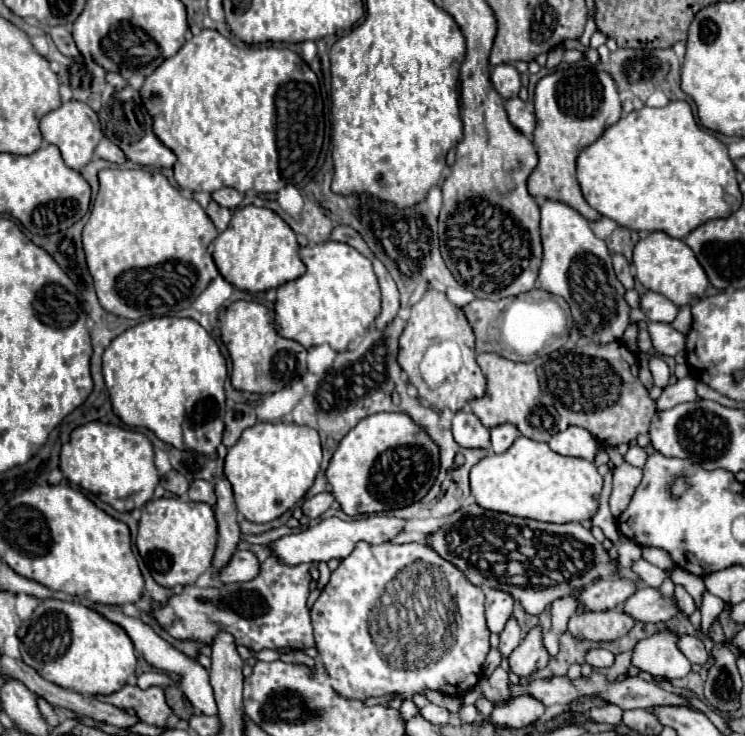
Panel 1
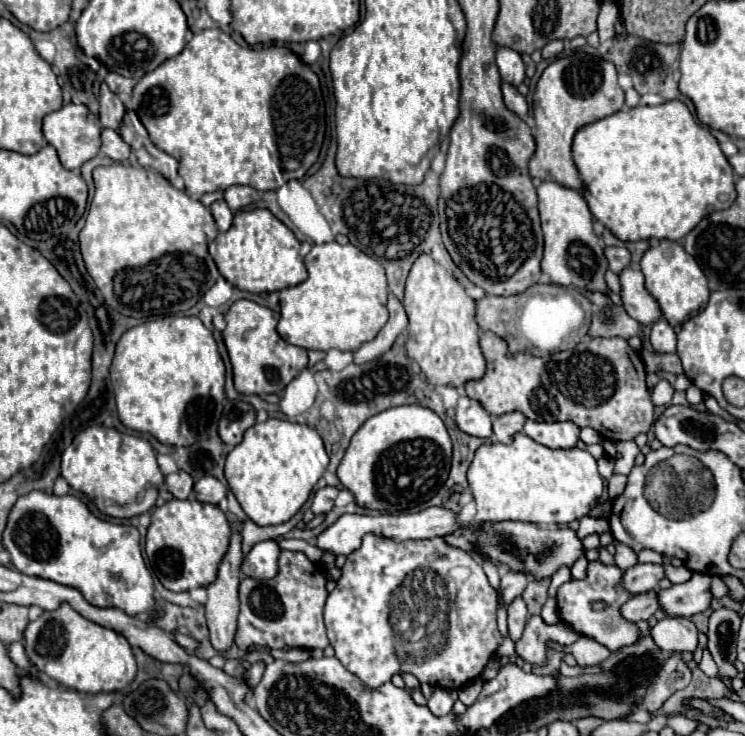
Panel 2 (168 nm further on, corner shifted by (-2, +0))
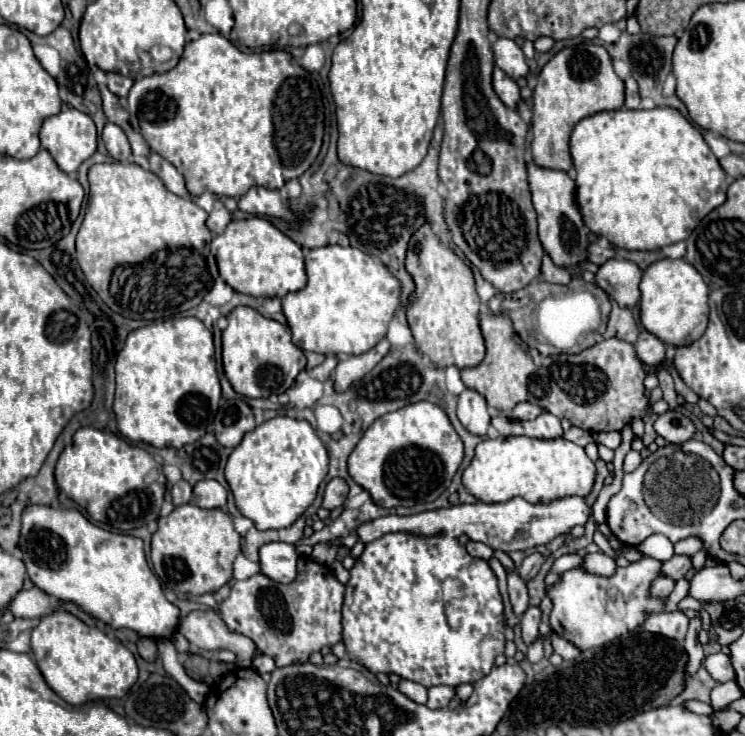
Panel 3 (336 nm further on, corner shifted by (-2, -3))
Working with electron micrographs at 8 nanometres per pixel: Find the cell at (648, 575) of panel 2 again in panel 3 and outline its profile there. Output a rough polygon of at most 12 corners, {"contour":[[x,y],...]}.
{"contour":[[675,554],[663,564],[661,574],[673,580],[691,570],[691,556]]}

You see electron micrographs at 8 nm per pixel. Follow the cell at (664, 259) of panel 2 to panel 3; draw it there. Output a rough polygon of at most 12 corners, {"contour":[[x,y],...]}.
{"contour":[[687,260],[641,280],[641,324],[687,346],[707,328],[709,288]]}

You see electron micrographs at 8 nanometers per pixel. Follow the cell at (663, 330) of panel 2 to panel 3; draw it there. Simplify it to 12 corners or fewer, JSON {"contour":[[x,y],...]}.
{"contour":[[641,330],[635,350],[647,366],[659,366],[665,344]]}

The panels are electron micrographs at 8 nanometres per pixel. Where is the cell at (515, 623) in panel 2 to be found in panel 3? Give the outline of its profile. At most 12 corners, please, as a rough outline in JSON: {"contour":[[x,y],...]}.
{"contour":[[517,570],[507,572],[507,594],[513,612],[529,606],[527,586]]}

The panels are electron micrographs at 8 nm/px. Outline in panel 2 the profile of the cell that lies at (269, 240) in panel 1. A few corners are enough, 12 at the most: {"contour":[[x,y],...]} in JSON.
{"contour":[[269,209],[237,211],[211,243],[237,289],[307,279],[299,241]]}

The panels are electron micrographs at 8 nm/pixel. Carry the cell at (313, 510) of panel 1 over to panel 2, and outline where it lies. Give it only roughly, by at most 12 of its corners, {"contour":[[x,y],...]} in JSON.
{"contour":[[323,487],[313,497],[315,515],[329,513],[337,497],[335,487]]}

